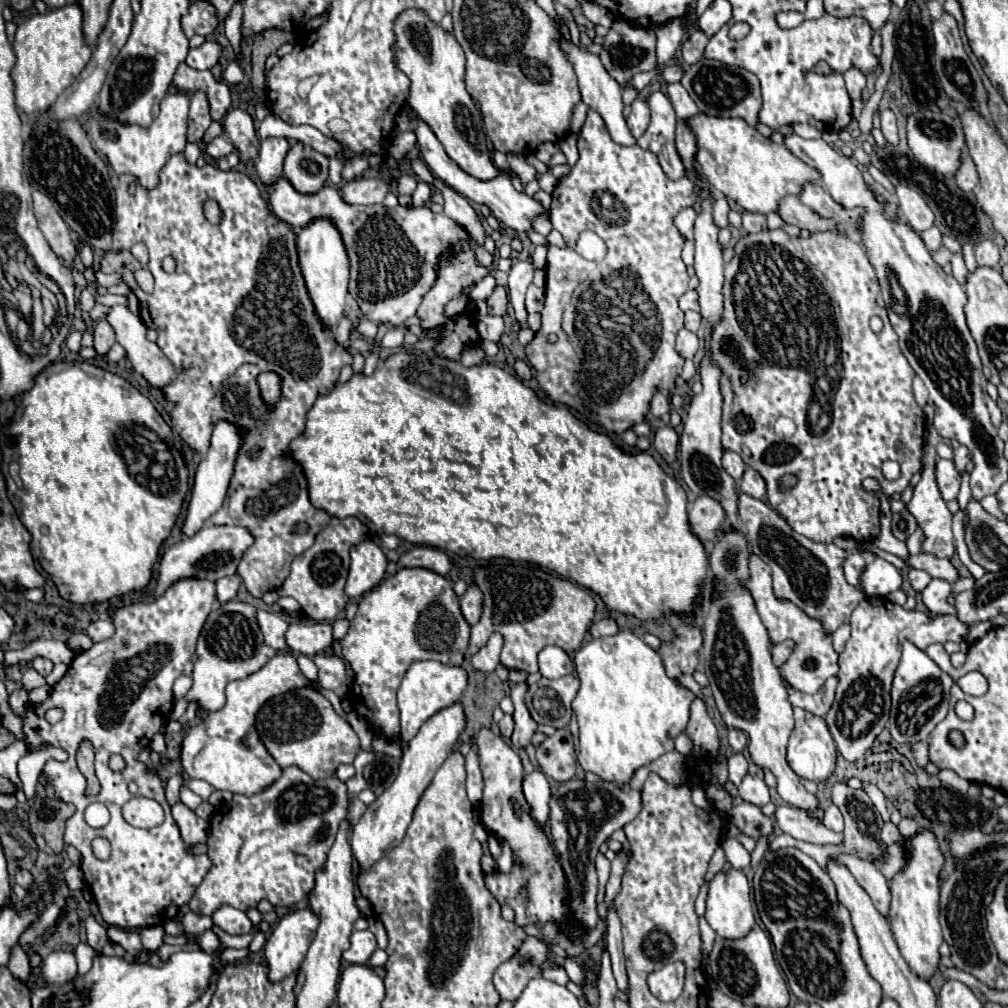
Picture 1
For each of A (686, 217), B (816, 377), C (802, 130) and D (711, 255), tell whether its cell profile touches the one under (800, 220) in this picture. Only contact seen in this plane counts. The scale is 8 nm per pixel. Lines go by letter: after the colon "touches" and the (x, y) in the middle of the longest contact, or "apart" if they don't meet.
A: apart
B: touches (823, 230)
C: apart
D: apart

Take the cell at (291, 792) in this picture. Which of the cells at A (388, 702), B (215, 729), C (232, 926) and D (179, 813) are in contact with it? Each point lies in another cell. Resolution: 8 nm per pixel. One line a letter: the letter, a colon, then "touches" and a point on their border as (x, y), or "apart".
A: apart
B: touches (262, 789)
C: touches (227, 905)
D: touches (208, 831)

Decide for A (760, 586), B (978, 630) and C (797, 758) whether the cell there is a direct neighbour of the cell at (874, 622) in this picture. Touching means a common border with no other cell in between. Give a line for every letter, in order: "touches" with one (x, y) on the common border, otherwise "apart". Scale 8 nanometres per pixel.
A: touches (838, 664)
B: touches (969, 633)
C: touches (831, 735)

